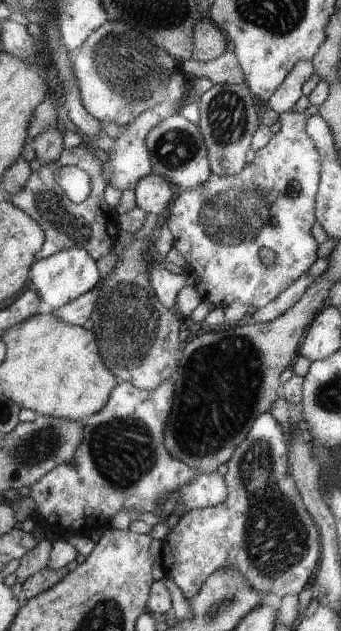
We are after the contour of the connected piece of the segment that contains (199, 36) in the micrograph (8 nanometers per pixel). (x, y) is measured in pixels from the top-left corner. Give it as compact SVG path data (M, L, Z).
M206 16L194 26L194 61L209 62L226 52L226 36Z

